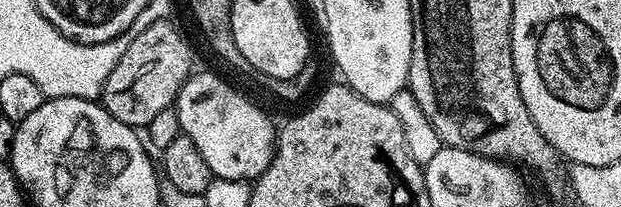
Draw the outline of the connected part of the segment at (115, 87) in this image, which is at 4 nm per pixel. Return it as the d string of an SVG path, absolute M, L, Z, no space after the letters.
M160 19L131 41L119 65L111 69L111 77L107 77L107 85L103 85L99 102L115 121L123 121L123 125L134 129L145 129L162 109L176 104L179 89L194 71L193 51L184 33L173 21Z

